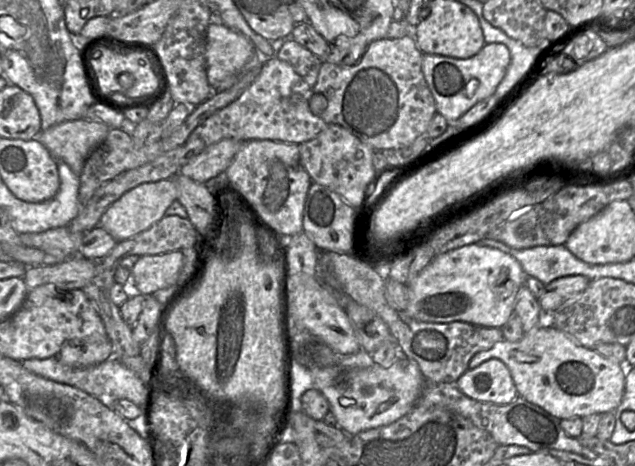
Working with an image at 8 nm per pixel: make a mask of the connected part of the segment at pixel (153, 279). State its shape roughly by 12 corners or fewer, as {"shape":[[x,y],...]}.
{"shape":[[181,251],[140,256],[130,274],[142,295],[176,284]]}

